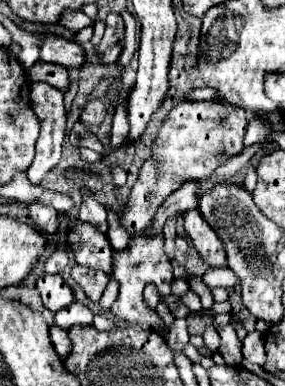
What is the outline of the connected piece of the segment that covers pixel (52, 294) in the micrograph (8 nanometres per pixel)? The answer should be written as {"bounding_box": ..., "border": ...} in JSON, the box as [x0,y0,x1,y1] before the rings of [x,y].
{"bounding_box":[37,274,75,312],"border":[[[49,274],[39,276],[37,290],[41,294],[43,306],[51,312],[59,312],[75,302],[71,288],[65,284],[65,280],[59,274],[57,276],[49,276]]]}

